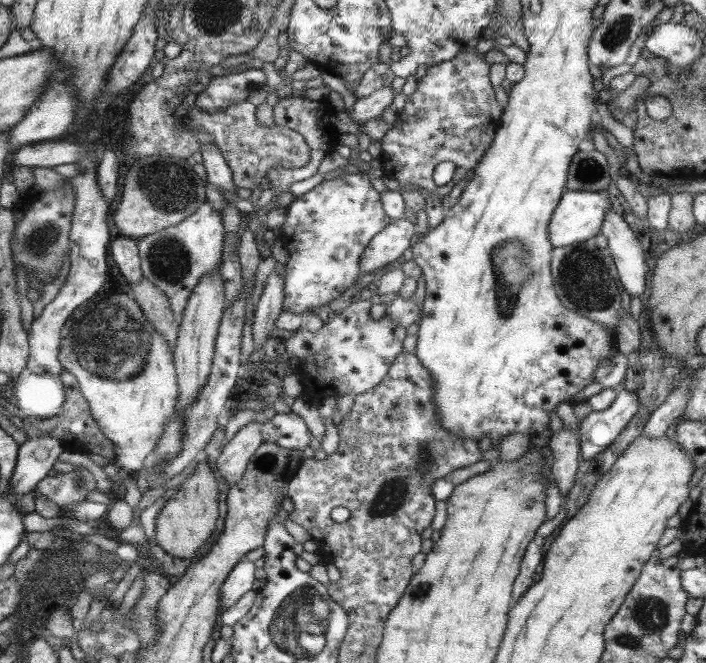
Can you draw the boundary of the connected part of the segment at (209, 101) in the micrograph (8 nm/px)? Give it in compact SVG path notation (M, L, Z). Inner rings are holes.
M248 69L242 74L213 78L206 90L200 92L196 105L204 113L216 113L242 101L258 106L268 102L266 98L270 92L264 72L261 69Z

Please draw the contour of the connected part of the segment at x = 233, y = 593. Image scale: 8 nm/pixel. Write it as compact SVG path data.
M241 560L231 573L228 573L222 590L222 611L228 611L236 602L254 588L256 566L249 560Z

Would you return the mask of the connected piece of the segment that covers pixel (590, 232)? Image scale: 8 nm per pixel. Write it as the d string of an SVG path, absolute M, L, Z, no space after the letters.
M568 191L552 215L552 246L570 246L603 232L604 217L611 206L610 198L602 191Z

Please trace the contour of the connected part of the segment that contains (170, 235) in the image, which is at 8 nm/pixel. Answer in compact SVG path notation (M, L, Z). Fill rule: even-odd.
M208 202L199 206L194 214L190 214L180 224L169 226L148 236L144 235L136 241L143 276L168 297L170 308L179 322L187 306L188 298L191 298L204 274L214 272L214 268L222 265L226 245L222 216Z

